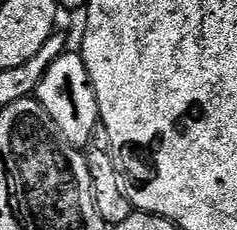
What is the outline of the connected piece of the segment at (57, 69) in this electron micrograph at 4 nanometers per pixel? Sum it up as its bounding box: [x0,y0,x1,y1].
[37,51,101,150]

